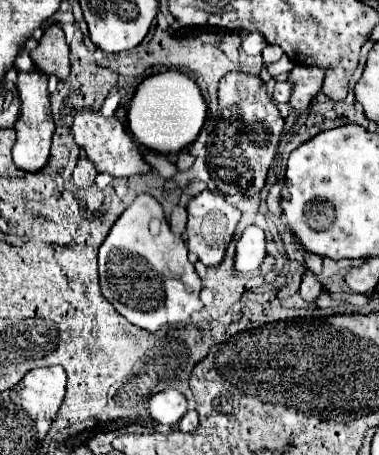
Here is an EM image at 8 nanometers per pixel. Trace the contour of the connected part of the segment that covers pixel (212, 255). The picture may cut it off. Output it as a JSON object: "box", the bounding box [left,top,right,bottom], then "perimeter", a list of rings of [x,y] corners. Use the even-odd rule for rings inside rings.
{"box":[186,191,240,267],"perimeter":[[[202,191],[200,195],[192,197],[188,203],[188,225],[186,225],[186,235],[188,235],[188,249],[198,255],[198,259],[208,265],[216,267],[224,261],[226,247],[234,237],[234,229],[240,221],[240,211],[226,201],[224,195],[212,193],[212,191]]]}

